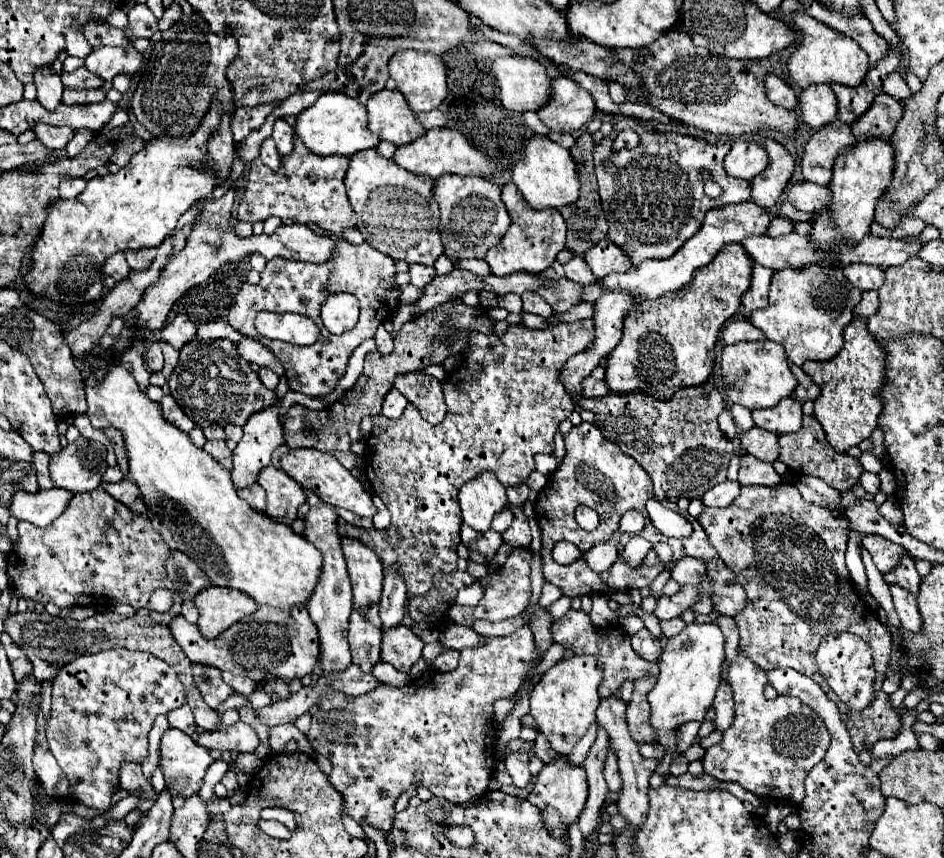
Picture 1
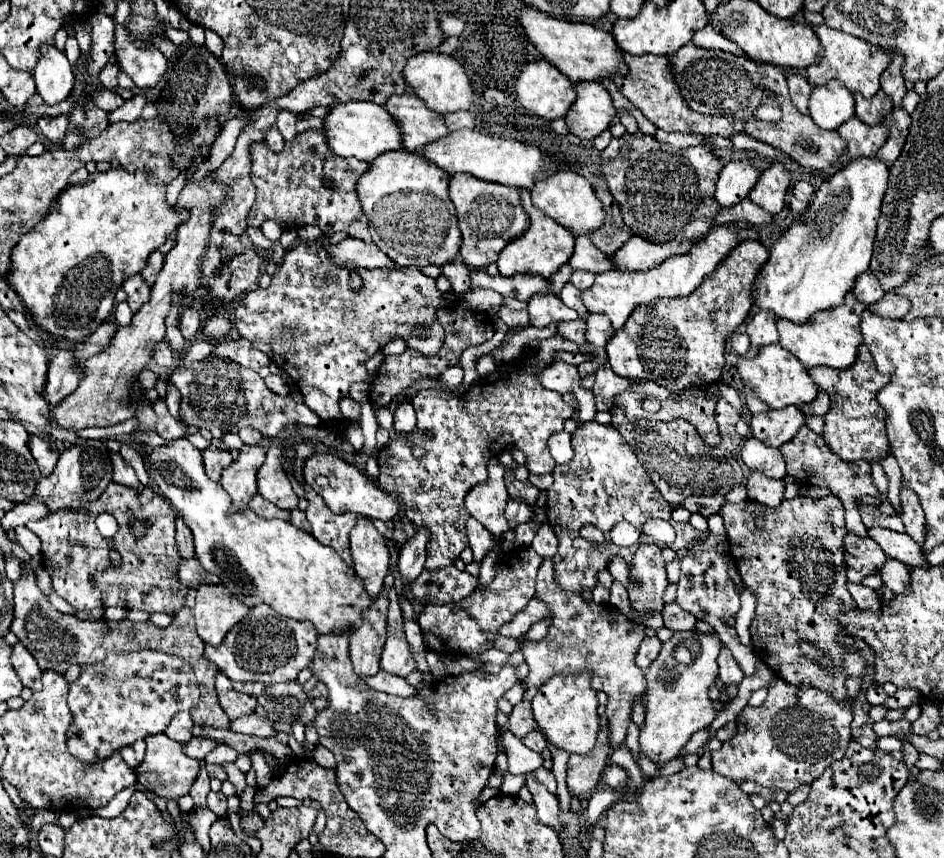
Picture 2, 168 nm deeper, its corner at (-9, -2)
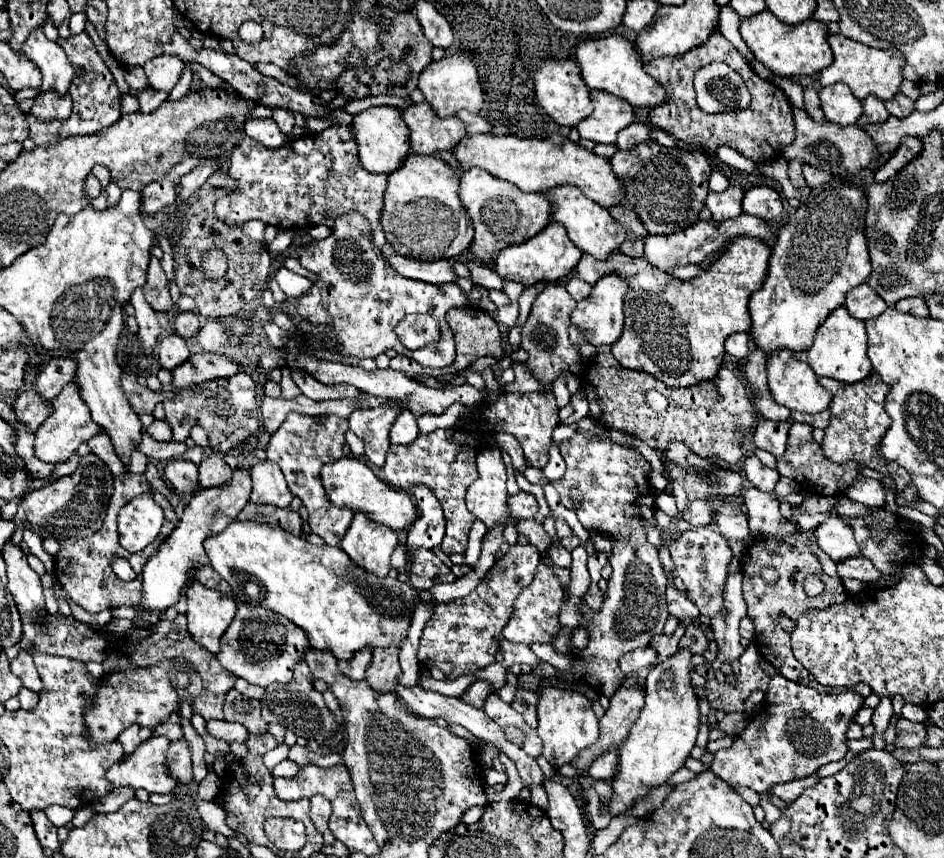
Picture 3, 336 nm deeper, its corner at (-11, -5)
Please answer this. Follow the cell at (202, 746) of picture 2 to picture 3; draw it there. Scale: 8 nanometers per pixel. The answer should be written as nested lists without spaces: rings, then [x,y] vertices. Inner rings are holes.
[[[179,739],[179,741],[173,741],[171,747],[169,747],[169,755],[167,755],[167,765],[169,765],[169,771],[171,775],[189,785],[191,779],[189,779],[189,761],[191,761],[191,749],[187,745],[185,739]]]

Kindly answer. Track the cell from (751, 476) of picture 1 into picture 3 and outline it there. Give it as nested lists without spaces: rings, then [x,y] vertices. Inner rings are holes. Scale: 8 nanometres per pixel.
[[[749,487],[743,491],[743,497],[749,515],[749,529],[753,535],[771,533],[777,537],[785,537],[795,531],[799,533],[799,529],[779,513],[779,499],[775,491],[763,493],[755,487]]]

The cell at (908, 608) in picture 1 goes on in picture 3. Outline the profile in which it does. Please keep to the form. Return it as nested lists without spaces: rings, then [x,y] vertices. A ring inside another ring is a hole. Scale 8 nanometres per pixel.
[[[851,557],[843,563],[837,563],[837,571],[839,571],[839,577],[841,579],[847,579],[847,577],[855,577],[855,579],[861,579],[861,581],[877,581],[881,579],[881,571],[875,569],[875,565],[871,565],[871,561],[867,561],[865,557]]]

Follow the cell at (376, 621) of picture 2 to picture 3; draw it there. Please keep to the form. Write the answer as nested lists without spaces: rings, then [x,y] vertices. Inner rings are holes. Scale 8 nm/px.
[[[365,647],[353,655],[353,659],[341,659],[339,669],[349,679],[365,679],[365,673],[371,663],[371,647]]]

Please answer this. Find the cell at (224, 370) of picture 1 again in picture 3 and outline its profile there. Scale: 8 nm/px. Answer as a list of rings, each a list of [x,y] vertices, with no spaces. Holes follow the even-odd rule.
[[[237,373],[233,377],[223,377],[217,381],[207,381],[203,385],[199,385],[199,389],[183,389],[183,393],[175,393],[175,399],[165,399],[165,413],[167,413],[167,423],[173,429],[173,441],[185,441],[189,437],[189,431],[193,425],[201,425],[205,427],[207,435],[209,435],[209,445],[213,451],[219,453],[227,453],[233,447],[241,445],[243,441],[247,441],[247,437],[251,437],[253,433],[257,433],[261,429],[261,419],[255,417],[257,413],[257,385],[251,379],[251,375],[247,373]]]

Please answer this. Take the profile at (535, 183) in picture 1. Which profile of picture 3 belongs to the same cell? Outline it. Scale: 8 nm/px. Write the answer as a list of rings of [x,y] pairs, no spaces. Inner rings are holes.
[[[561,185],[561,187],[553,187],[547,193],[547,199],[553,207],[551,219],[559,221],[565,225],[569,239],[585,253],[597,257],[597,259],[607,259],[613,251],[617,251],[617,247],[623,243],[625,239],[625,229],[623,225],[619,225],[605,207],[599,207],[599,203],[587,199],[583,195],[581,189],[575,189],[575,185]]]

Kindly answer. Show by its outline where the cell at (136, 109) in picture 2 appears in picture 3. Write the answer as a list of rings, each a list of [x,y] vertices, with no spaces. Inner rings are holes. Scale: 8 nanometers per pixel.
[[[147,87],[147,89],[143,89],[137,95],[137,99],[139,99],[139,111],[141,113],[151,113],[167,99],[167,93],[165,91],[155,91],[155,89]]]

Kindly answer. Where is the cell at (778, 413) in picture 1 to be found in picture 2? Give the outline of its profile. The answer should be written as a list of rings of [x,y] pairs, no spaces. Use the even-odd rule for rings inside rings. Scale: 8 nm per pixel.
[[[785,406],[781,410],[769,410],[751,416],[749,428],[753,438],[761,440],[767,446],[779,448],[781,444],[789,442],[803,424],[805,414],[801,414],[801,410],[797,410],[795,406]]]

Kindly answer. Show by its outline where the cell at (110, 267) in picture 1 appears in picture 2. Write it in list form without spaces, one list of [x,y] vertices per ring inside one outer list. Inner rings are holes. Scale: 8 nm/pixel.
[[[135,274],[135,276],[129,276],[127,280],[125,280],[125,284],[123,284],[123,290],[127,292],[127,296],[129,296],[129,300],[127,300],[127,304],[129,304],[129,308],[131,308],[131,312],[135,314],[145,302],[149,302],[149,286],[145,284],[145,280],[139,276],[139,274]]]

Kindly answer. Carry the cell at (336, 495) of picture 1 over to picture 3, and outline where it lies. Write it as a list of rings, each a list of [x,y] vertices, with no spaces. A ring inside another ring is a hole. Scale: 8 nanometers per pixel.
[[[341,457],[341,459],[333,461],[333,463],[323,465],[323,469],[321,469],[321,481],[323,481],[327,497],[329,497],[329,501],[333,505],[347,507],[347,509],[351,509],[355,513],[365,513],[373,521],[383,523],[383,525],[391,527],[393,531],[407,529],[419,517],[419,509],[417,509],[413,497],[409,493],[403,493],[399,489],[391,489],[389,485],[385,485],[369,469],[369,465],[365,461],[361,461],[361,459]]]

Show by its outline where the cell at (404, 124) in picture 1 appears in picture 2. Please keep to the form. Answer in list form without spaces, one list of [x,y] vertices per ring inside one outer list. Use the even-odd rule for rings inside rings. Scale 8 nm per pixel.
[[[417,94],[393,96],[389,98],[385,108],[401,126],[403,146],[409,152],[415,152],[417,148],[449,134],[449,128],[445,126],[443,116],[437,112],[431,112]]]

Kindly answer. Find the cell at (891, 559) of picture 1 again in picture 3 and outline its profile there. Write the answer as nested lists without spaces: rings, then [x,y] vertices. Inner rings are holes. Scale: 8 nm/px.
[[[831,517],[831,519],[823,521],[821,525],[817,525],[815,535],[817,535],[819,547],[835,563],[841,563],[851,557],[859,557],[859,543],[855,541],[853,529],[845,521]]]

